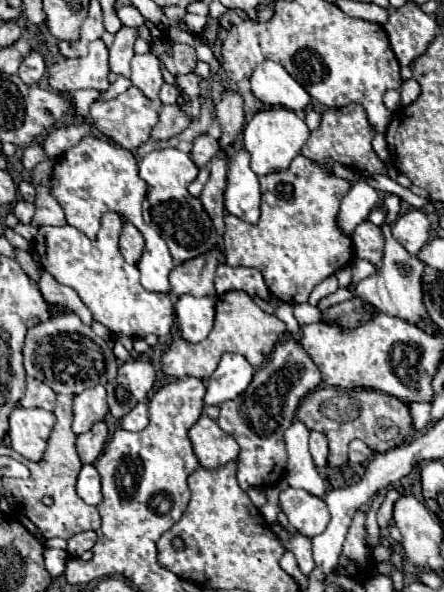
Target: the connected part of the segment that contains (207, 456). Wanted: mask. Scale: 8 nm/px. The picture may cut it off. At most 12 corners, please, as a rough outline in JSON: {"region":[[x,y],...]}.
{"region":[[206,414],[190,428],[206,470],[238,458],[238,442]]}

